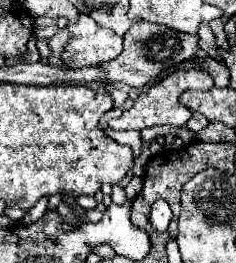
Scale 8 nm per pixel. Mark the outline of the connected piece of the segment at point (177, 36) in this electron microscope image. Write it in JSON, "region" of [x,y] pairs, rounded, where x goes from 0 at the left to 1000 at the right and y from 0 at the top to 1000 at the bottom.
{"region":[[[576,84],[559,114],[525,137],[525,190],[500,221],[475,236],[449,236],[432,259],[458,281],[449,312],[525,312],[559,335],[610,335],[619,319],[644,319],[653,304],[678,297],[703,266],[805,228],[839,198],[839,137],[746,122],[712,99],[678,91],[627,91],[627,84]]]}

